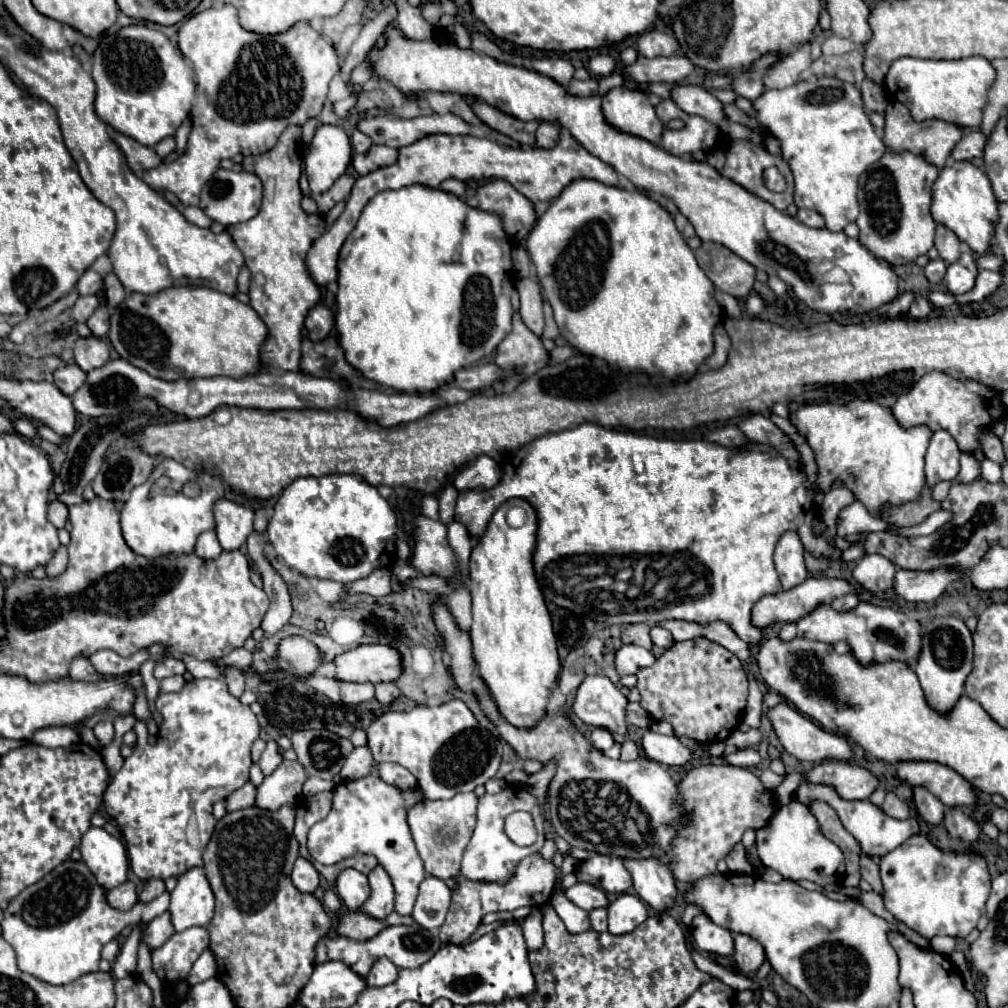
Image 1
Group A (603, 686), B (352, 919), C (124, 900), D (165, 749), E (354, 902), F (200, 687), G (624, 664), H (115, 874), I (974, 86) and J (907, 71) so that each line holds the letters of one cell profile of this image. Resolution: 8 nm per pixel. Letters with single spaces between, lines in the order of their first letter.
A
B
C
D F
E
G
H
I J

